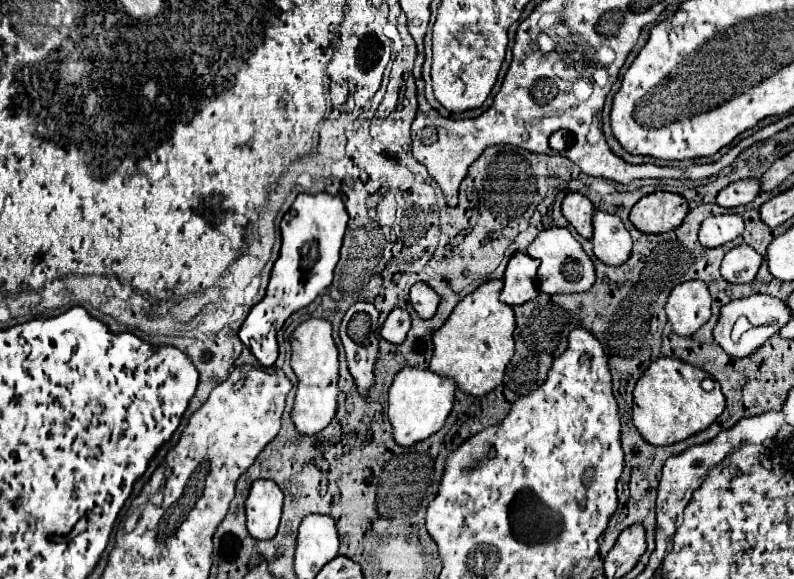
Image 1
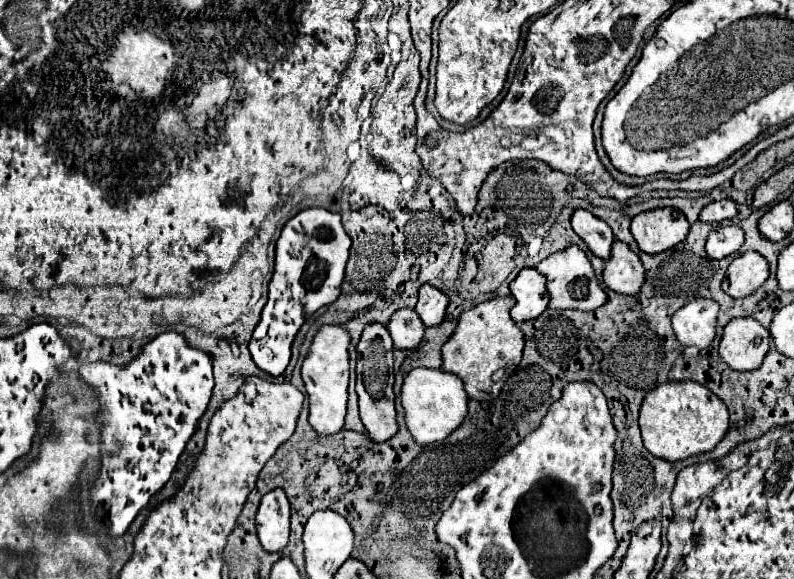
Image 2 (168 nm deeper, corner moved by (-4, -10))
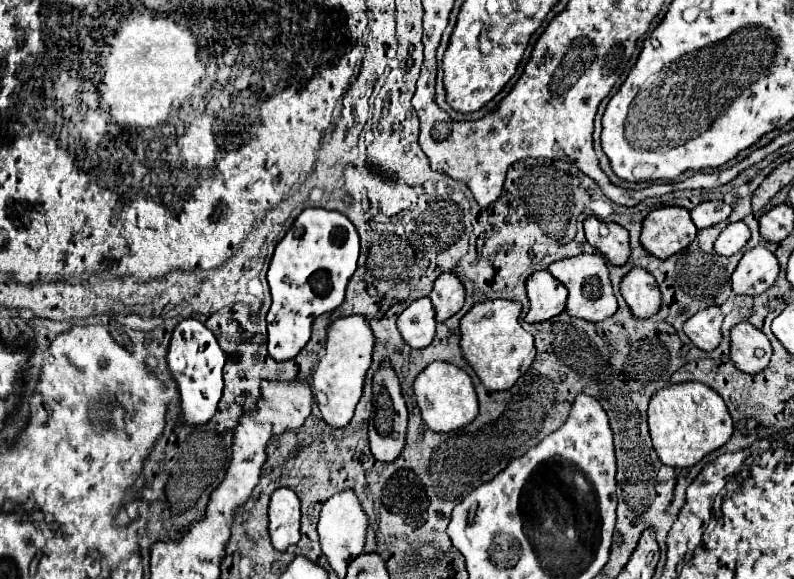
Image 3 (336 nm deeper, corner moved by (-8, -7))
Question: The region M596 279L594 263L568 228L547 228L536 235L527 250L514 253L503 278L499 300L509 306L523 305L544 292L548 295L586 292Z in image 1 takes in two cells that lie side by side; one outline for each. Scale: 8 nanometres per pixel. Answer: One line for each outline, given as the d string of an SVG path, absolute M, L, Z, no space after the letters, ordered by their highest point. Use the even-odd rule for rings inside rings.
M547 228L536 235L525 250L532 258L537 258L537 288L548 295L586 292L594 285L596 275L594 263L586 254L580 242L568 228Z
M525 251L514 253L503 278L499 300L509 306L523 305L539 295L537 269L539 261Z

